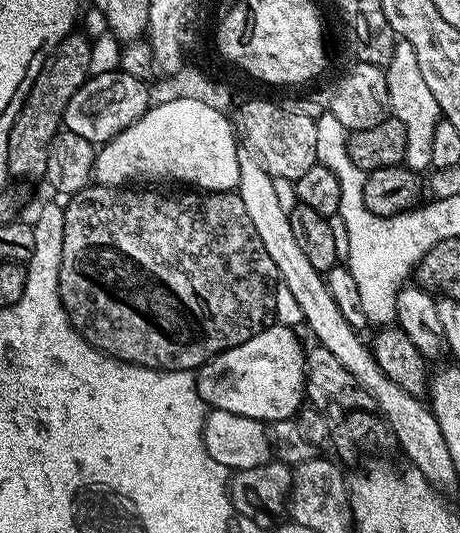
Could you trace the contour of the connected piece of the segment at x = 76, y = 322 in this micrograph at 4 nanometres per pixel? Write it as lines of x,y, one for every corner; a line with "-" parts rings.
88,185
88,186
86,186
86,187
84,187
84,188
83,188
83,190
81,190
81,191
78,191
78,193
76,193
76,195
75,195
75,196
73,196
73,198
72,198
72,199
71,199
71,200
70,200
70,202
68,202
68,203
71,203
71,204
69,204
69,205
68,205
68,204
66,204
66,206
64,206
64,207
63,207
63,216
64,216
64,217
65,217
65,237
64,237
64,238
63,238
63,244
62,244
62,245
61,245
61,265
60,265
60,266
59,266
59,296
60,296
60,297
61,297
61,301
62,301
62,302
63,302
63,308
64,308
64,309
65,309
65,313
66,313
66,314
67,314
67,316
68,316
68,317
69,317
69,321
70,321
70,322
71,322
71,323
72,323
72,324
73,324
73,326
74,326
74,327
75,327
75,328
77,328
77,330
78,330
78,331
80,331
80,332
81,332
81,334
83,334
83,335
84,335
84,336
85,336
85,338
87,338
87,342
88,342
88,343
94,343
94,344
95,344
95,346
96,346
96,347
98,347
98,348
99,348
99,350
101,350
101,351
104,351
104,353
105,353
105,354
106,354
106,355
112,355
112,356
113,356
113,357
114,357
114,358
115,358
115,359
122,359
122,360
123,360
123,362
124,362
124,363
136,363
136,364
137,364
137,365
141,365
141,366
142,366
142,367
152,367
152,369
153,369
153,370
155,370
155,372
157,372
157,371
189,371
189,372
194,372
194,371
195,371
195,370
196,370
196,369
198,369
198,368
200,368
200,367
202,367
202,366
203,366
203,364
204,364
204,363
206,363
206,362
207,362
207,360
208,360
208,359
211,359
211,358
213,358
213,357
214,357
214,356
215,356
215,355
220,355
220,353
221,353
221,352
223,352
223,351
224,351
224,350
225,350
225,349
233,349
233,348
234,348
234,347
236,347
236,346
237,346
237,345
241,345
241,341
249,341
249,337
253,337
253,336
254,336
254,335
255,335
255,334
256,334
256,333
257,333
257,332
259,332
259,331
261,331
261,330
263,330
263,328
264,328
264,327
266,327
266,326
268,326
268,323
269,323
269,320
270,320
270,319
271,319
271,318
272,318
272,316
271,316
271,317
270,317
270,315
271,315
271,310
273,310
273,309
274,309
274,307
275,307
275,283
276,283
276,287
277,287
277,280
278,280
278,279
279,279
279,271
278,271
278,269
276,269
276,267
275,267
275,266
274,266
274,265
273,265
273,257
269,257
269,253
265,253
265,245
261,245
261,237
257,237
257,229
253,229
253,221
249,221
249,213
248,213
248,212
247,212
247,211
246,211
246,210
245,210
245,205
244,205
244,203
242,203
242,201
241,201
241,197
240,197
240,196
239,196
239,194
238,194
238,193
236,193
236,192
235,192
235,191
209,191
209,192
206,192
206,193
187,193
187,194
191,194
191,195
158,195
158,193
157,193
157,192
155,192
155,191
131,191
131,190
135,190
135,189
132,189
132,188
131,188
131,187
130,187
130,186
127,186
127,185
124,185
124,186
122,186
122,187
104,187
104,186
102,186
102,185

